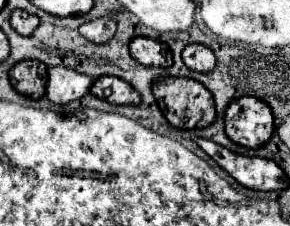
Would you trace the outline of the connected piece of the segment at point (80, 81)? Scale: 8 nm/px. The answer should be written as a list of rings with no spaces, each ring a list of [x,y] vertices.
[[[50,68],[46,82],[46,98],[54,104],[80,100],[92,86],[92,78],[70,68]]]

